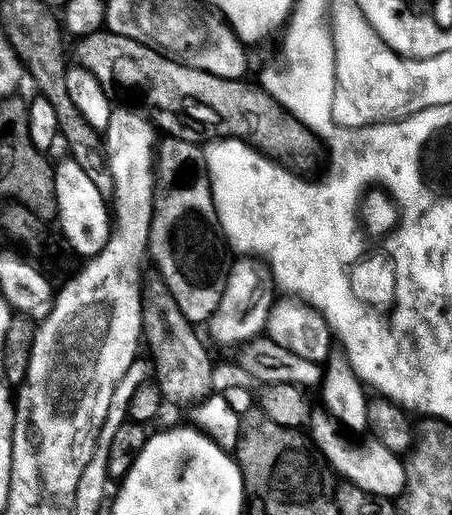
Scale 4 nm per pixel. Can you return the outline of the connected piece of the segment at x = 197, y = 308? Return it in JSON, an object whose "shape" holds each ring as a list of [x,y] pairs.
{"shape":[[[165,137],[156,152],[156,203],[151,221],[147,255],[157,266],[156,274],[177,298],[182,313],[194,325],[208,324],[214,313],[215,297],[223,288],[221,247],[223,236],[217,219],[216,201],[205,170],[204,153],[189,137]]]}

